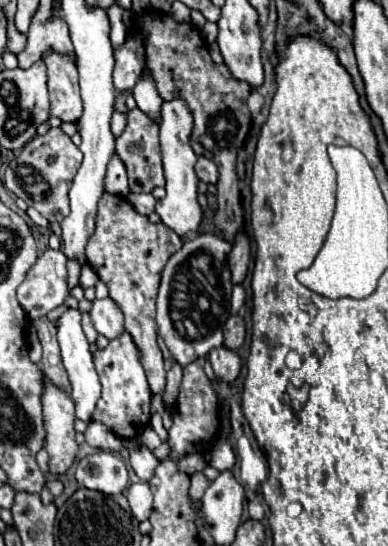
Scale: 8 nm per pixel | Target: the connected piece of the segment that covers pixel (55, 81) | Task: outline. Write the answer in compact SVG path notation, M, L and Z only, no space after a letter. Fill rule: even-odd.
M51 53L43 57L47 65L47 87L49 87L49 103L51 115L61 121L75 123L81 113L81 97L79 83L75 71L75 55L73 53Z

